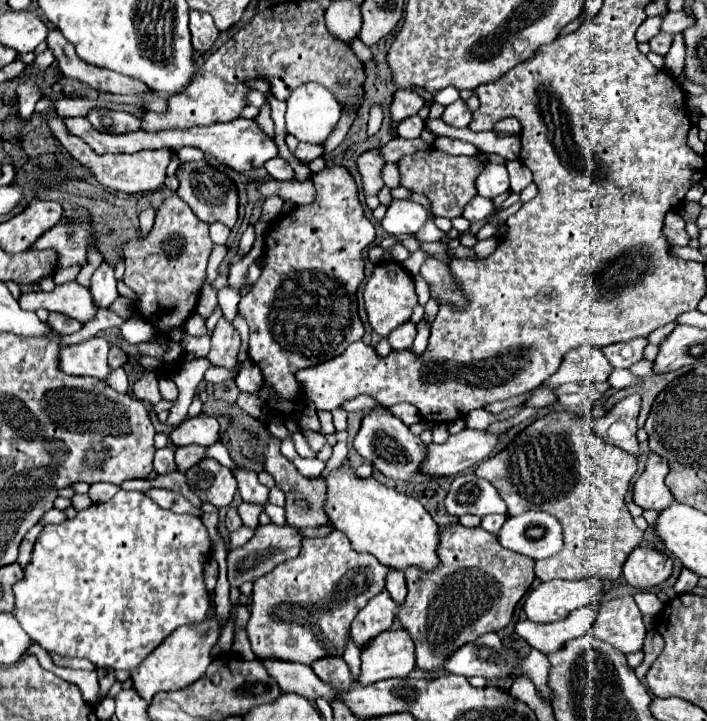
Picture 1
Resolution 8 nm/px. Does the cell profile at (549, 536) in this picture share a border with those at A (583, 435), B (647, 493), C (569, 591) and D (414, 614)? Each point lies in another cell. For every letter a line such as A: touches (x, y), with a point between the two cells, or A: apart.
A: touches (557, 521)
B: apart
C: apart
D: touches (513, 551)

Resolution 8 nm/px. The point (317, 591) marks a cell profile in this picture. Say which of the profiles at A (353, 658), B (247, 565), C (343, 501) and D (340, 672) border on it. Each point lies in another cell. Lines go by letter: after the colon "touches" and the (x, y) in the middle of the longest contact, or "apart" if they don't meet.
A: touches (345, 644)
B: touches (283, 562)
C: touches (360, 551)
D: touches (325, 656)

